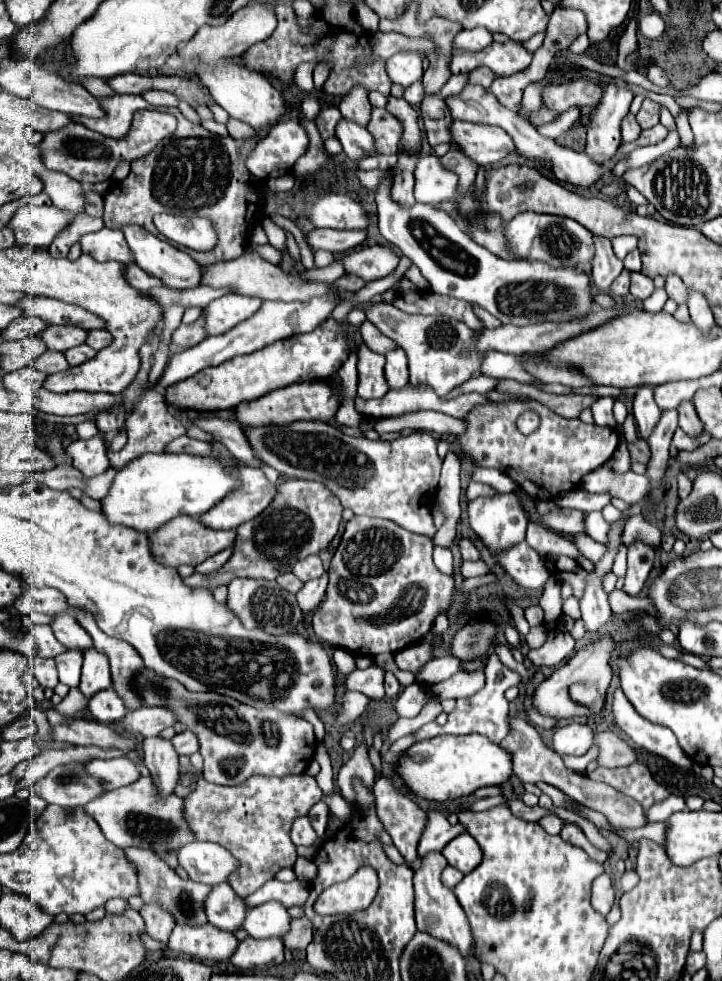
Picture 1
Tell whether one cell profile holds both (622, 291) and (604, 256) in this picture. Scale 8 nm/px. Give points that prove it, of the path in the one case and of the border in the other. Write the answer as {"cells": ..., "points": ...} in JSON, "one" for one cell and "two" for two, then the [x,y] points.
{"cells":"two","points":[[609,294],[611,284],[618,278],[618,275],[620,275],[620,273],[624,269]]}

